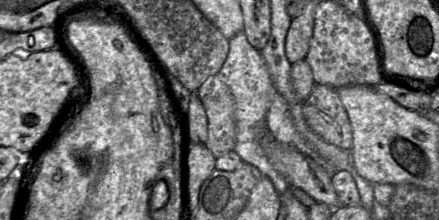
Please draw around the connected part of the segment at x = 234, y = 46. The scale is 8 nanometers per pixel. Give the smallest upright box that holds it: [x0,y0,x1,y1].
[216,31,289,195]

